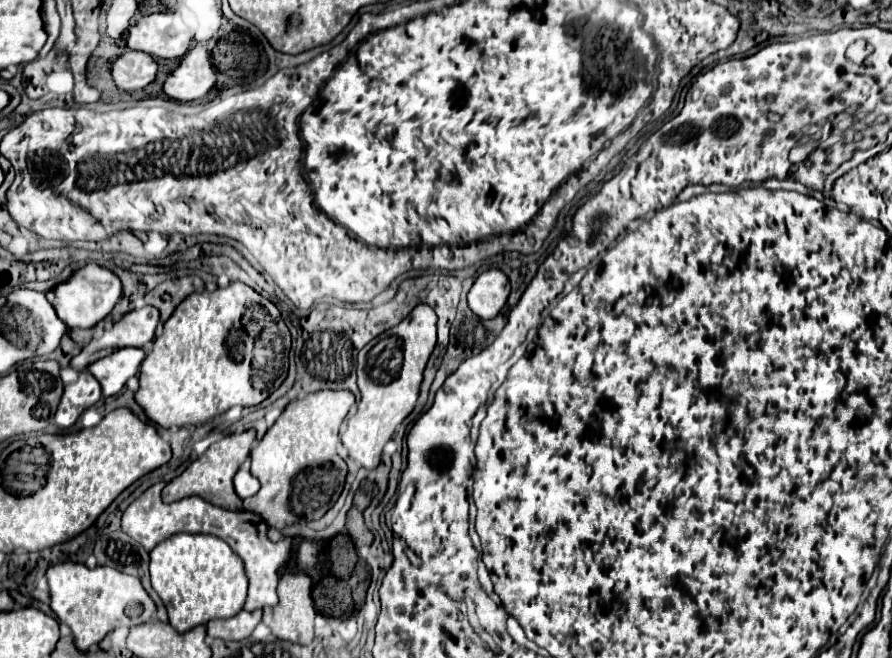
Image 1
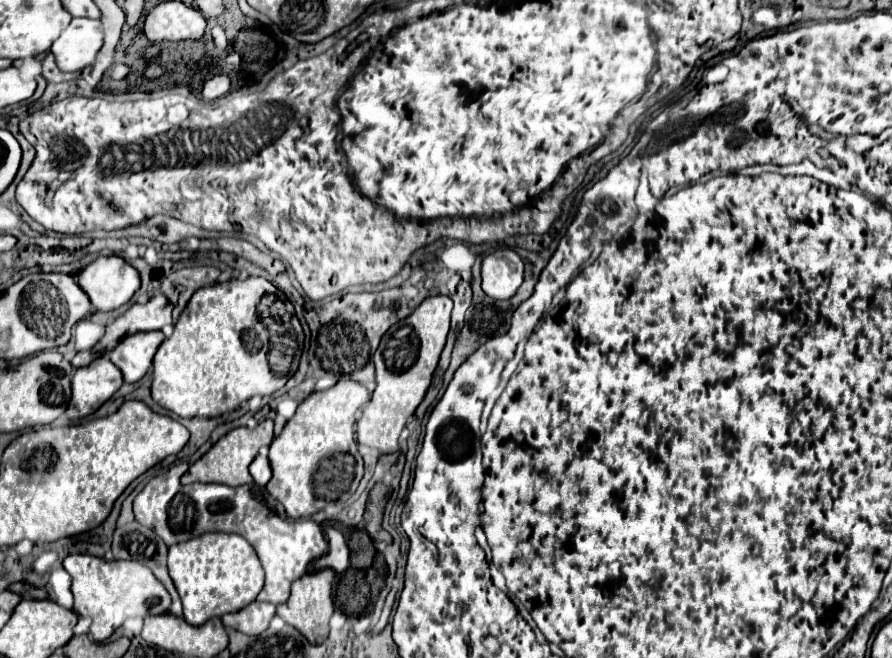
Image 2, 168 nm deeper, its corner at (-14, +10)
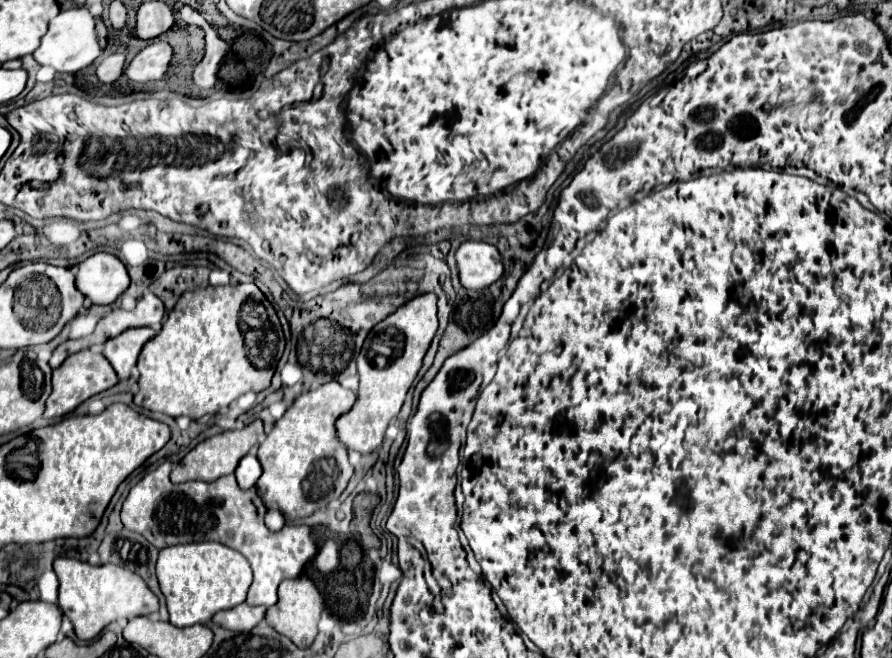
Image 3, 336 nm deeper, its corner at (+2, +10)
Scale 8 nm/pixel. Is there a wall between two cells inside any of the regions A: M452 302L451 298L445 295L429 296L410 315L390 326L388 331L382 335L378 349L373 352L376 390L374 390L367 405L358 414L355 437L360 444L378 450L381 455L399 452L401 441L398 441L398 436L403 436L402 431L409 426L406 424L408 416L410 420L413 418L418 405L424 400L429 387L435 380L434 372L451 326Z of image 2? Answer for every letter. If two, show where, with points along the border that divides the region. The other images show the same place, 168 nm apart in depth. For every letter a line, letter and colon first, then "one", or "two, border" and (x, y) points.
A: one

